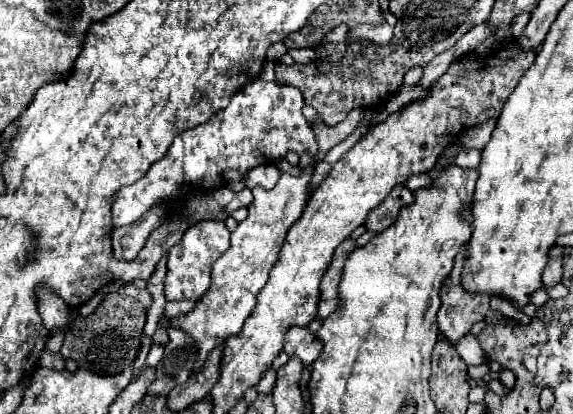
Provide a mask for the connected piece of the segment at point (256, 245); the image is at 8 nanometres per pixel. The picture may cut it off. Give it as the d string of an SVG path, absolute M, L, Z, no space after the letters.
M307 167L307 169L301 169L299 175L281 173L273 189L263 189L259 185L253 187L255 199L247 207L249 215L231 233L231 249L225 255L221 255L219 261L215 261L213 283L207 295L203 295L203 299L195 303L191 313L171 319L171 327L179 327L181 331L189 333L199 347L199 361L195 363L195 369L199 369L205 363L207 355L217 345L237 335L245 319L253 313L255 297L267 283L267 277L273 265L279 261L285 235L289 227L301 217L311 197L311 177L313 177L313 167Z

